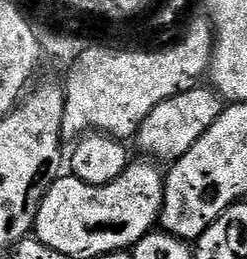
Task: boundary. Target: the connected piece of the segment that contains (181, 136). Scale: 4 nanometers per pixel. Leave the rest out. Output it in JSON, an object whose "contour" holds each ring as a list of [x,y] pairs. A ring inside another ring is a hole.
{"contour":[[[213,87],[193,88],[160,102],[160,106],[156,106],[156,110],[152,110],[152,114],[148,114],[148,118],[144,118],[144,122],[138,127],[136,141],[138,140],[139,146],[150,155],[147,157],[158,162],[173,162],[188,150],[192,150],[192,146],[196,146],[196,142],[208,130],[208,126],[212,126],[212,122],[220,118],[223,107],[224,101]]]}

